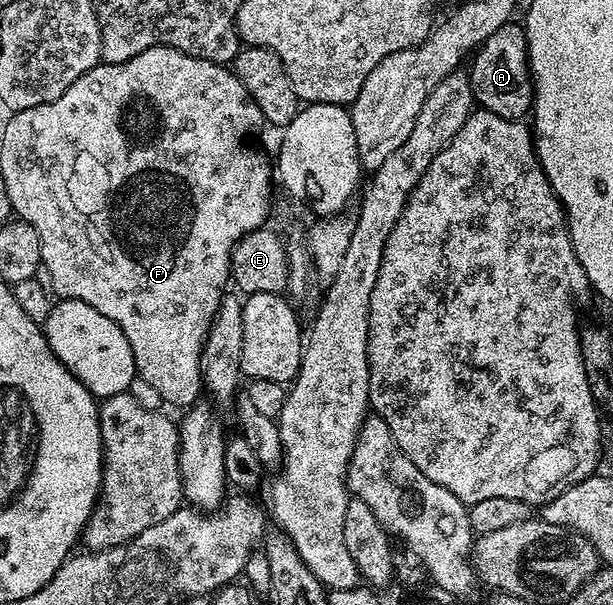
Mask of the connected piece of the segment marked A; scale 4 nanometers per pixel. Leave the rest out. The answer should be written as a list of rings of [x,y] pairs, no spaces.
[[[518,22],[501,25],[493,37],[479,44],[470,60],[471,92],[475,94],[475,103],[497,117],[522,120],[523,114],[530,112],[535,97],[535,84],[531,82],[531,73],[527,66],[527,32]]]

